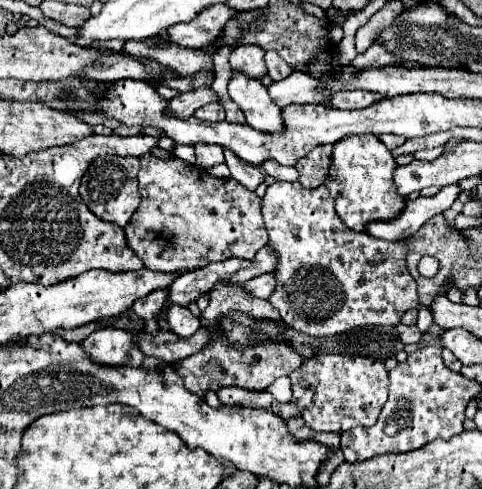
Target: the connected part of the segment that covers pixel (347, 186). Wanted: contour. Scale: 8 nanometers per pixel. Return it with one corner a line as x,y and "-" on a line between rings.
347,136
347,140
339,140
339,144
333,146
329,176
323,186
329,188
335,210
347,228
363,232
367,222
389,220
401,212
405,198
395,190
395,168
395,158
377,136

